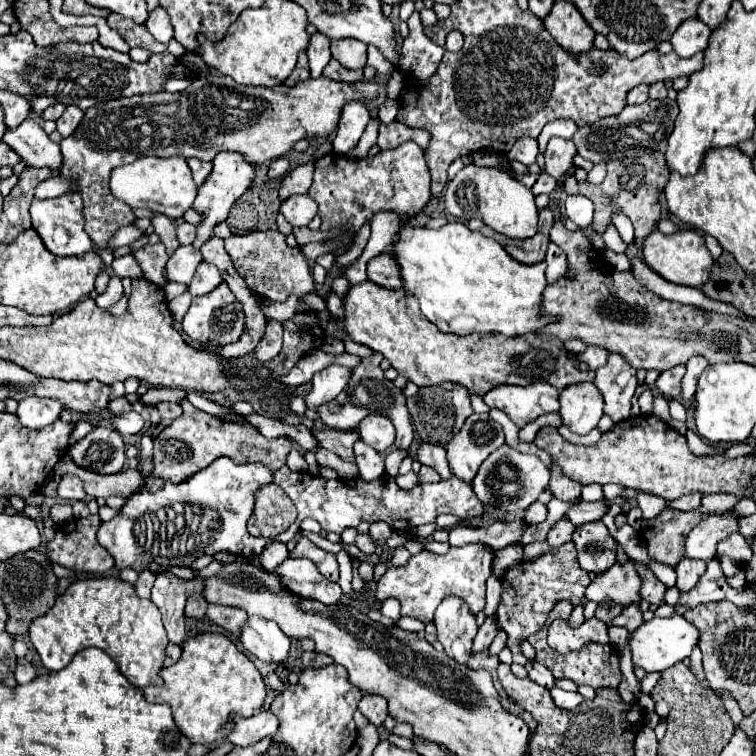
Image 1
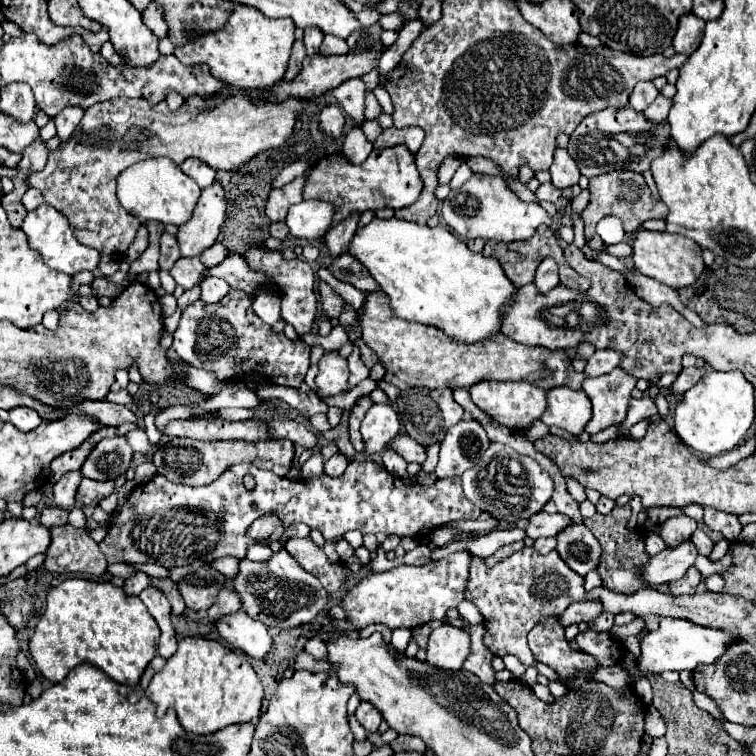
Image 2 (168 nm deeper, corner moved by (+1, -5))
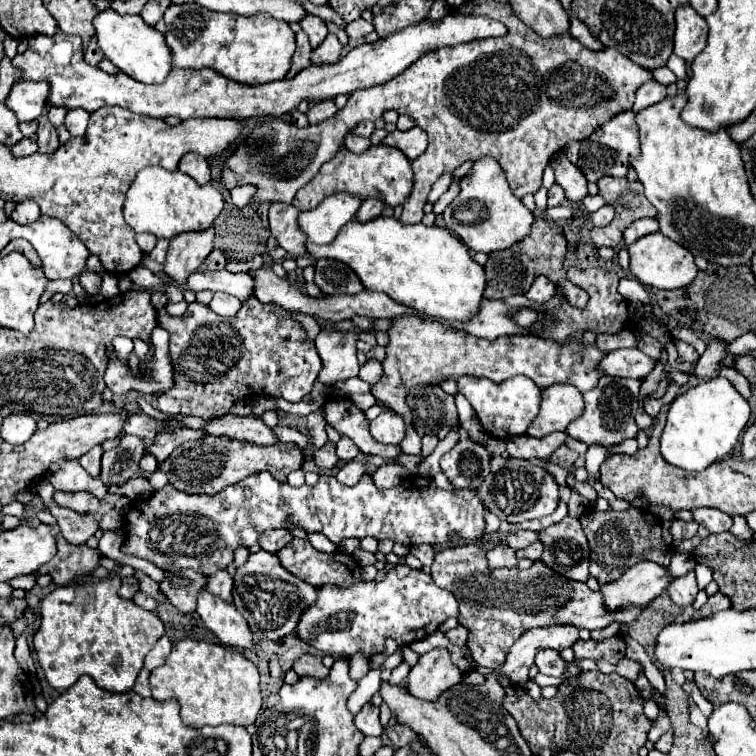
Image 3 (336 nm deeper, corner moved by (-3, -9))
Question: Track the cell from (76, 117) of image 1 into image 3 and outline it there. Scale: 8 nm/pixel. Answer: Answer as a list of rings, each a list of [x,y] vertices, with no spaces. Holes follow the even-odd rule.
[[[68,110],[66,114],[66,120],[64,120],[64,126],[68,128],[70,136],[82,136],[86,132],[86,124],[88,124],[88,118],[90,114],[86,110]]]

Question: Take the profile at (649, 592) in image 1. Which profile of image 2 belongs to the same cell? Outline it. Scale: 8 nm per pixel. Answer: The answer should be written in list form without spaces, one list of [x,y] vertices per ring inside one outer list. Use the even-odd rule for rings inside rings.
[[[616,506],[610,514],[594,514],[592,518],[584,518],[582,522],[590,528],[590,532],[596,536],[596,540],[602,546],[602,556],[600,556],[600,564],[598,564],[598,574],[602,580],[602,586],[606,586],[608,590],[616,590],[622,592],[622,582],[616,582],[616,568],[618,570],[636,570],[638,566],[642,566],[644,562],[648,562],[648,554],[644,550],[644,528],[634,528],[628,530],[628,520],[630,520],[630,506]]]

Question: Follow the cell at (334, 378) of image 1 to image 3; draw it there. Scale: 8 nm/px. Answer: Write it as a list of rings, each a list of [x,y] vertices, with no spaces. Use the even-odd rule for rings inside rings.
[[[320,332],[316,338],[316,350],[322,358],[322,370],[318,380],[324,386],[358,376],[360,364],[356,358],[356,332]]]

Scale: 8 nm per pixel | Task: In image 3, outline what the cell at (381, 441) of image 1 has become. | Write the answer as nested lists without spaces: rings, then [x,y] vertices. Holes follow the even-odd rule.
[[[384,410],[370,422],[370,434],[382,444],[400,444],[404,438],[404,420],[396,412]]]

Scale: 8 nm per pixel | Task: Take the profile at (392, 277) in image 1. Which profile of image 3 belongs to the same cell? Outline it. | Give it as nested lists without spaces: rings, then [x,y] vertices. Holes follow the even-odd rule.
[[[328,258],[316,260],[314,282],[328,296],[360,294],[364,290],[362,280],[350,266],[346,266],[344,262],[338,262],[338,260],[328,260]]]

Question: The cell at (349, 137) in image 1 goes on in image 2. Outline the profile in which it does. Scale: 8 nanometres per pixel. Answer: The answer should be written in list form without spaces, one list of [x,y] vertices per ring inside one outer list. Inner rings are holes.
[[[324,106],[320,112],[318,112],[318,118],[320,118],[320,128],[326,136],[338,140],[342,136],[342,126],[346,122],[344,114],[340,112],[338,106]]]

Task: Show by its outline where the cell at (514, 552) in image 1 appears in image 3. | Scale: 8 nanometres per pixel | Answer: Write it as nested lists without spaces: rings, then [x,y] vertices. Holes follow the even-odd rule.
[[[506,544],[494,546],[488,552],[488,564],[492,568],[504,568],[504,566],[516,566],[516,550],[508,548]]]

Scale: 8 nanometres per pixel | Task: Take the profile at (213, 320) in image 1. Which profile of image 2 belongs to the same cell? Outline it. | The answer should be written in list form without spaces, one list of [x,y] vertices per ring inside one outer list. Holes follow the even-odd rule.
[[[232,290],[218,304],[204,304],[196,300],[182,310],[180,324],[174,332],[178,358],[194,368],[214,372],[220,382],[244,380],[244,374],[266,376],[278,386],[300,386],[310,368],[310,346],[304,340],[288,340],[284,332],[274,334],[272,326],[254,314],[254,296]]]

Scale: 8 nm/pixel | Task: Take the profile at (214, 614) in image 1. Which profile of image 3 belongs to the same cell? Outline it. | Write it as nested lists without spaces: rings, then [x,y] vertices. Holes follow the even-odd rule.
[[[220,570],[216,576],[208,578],[208,592],[232,604],[232,576],[226,570]]]

